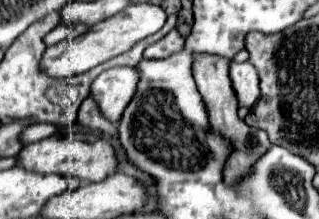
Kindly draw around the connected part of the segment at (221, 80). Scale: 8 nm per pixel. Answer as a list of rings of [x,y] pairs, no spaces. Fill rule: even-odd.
[[[206,54],[198,56],[196,62],[194,62],[194,78],[196,78],[196,86],[200,90],[200,96],[206,104],[212,134],[218,134],[218,136],[226,138],[226,142],[232,148],[232,152],[230,152],[230,156],[226,158],[226,164],[224,164],[224,182],[228,186],[234,186],[234,182],[238,182],[240,178],[250,174],[254,162],[258,158],[262,158],[272,144],[270,144],[266,132],[262,132],[258,128],[252,128],[244,120],[238,118],[238,114],[236,114],[238,100],[234,96],[234,88],[232,88],[230,78],[228,78],[228,64],[230,62],[226,62],[224,58],[214,58],[214,56],[206,56]]]

